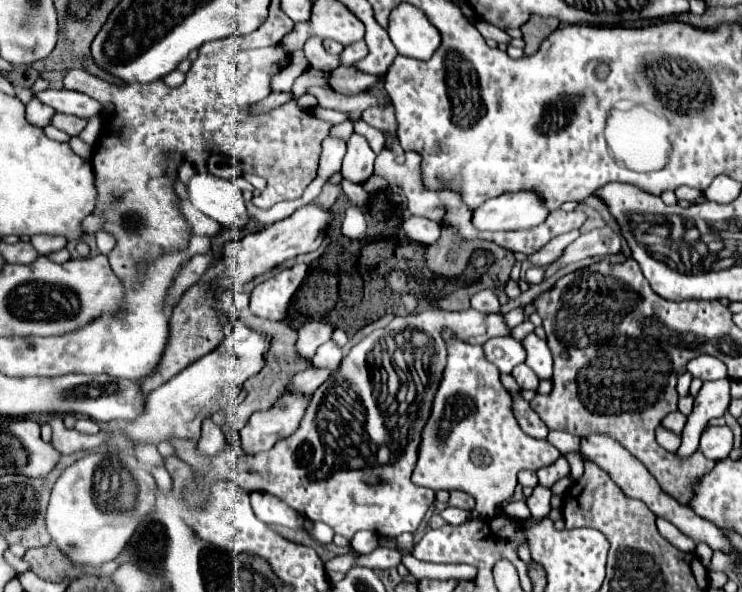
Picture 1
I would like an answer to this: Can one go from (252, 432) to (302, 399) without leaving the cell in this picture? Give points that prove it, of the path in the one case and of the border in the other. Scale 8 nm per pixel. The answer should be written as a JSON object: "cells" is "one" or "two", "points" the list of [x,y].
{"cells":"one","points":[[277,419]]}

